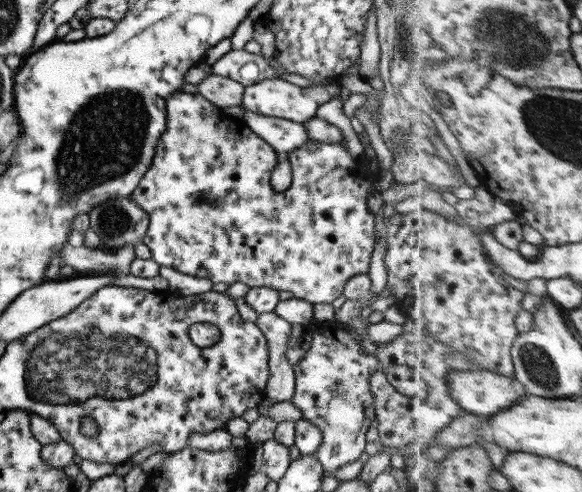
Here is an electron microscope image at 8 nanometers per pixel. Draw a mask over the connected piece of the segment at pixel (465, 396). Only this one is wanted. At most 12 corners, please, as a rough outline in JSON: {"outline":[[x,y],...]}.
{"outline":[[455,370],[448,380],[468,413],[488,417],[526,397],[516,376]]}

